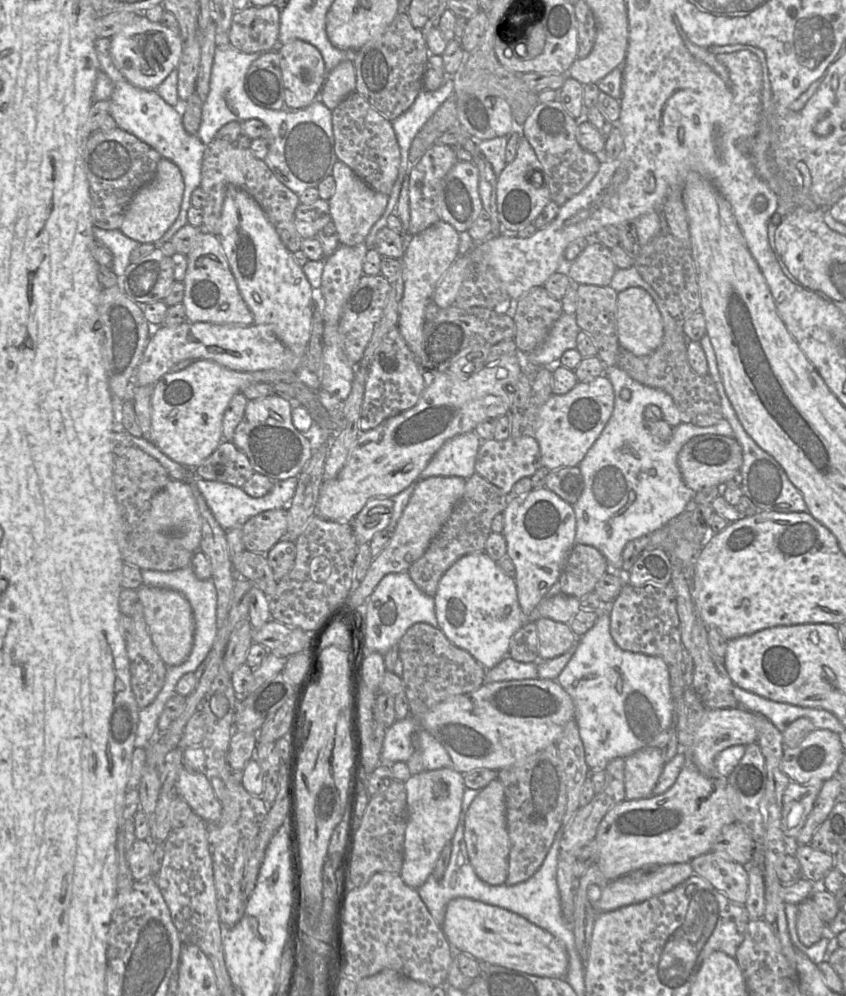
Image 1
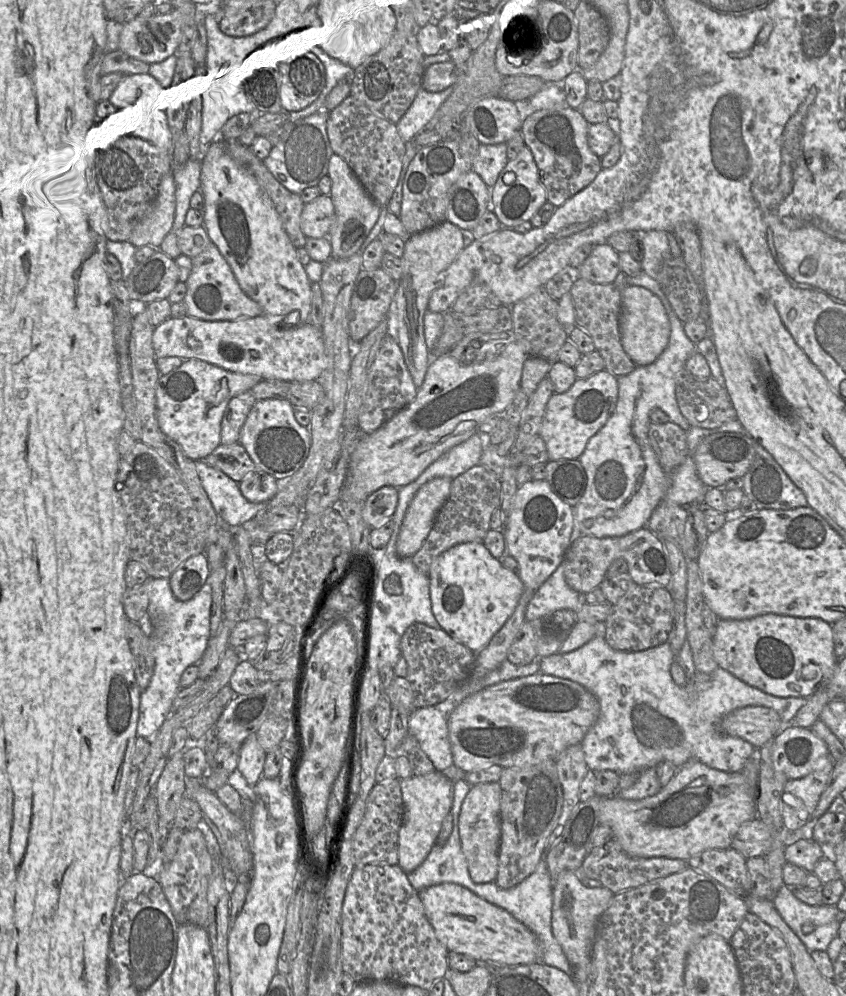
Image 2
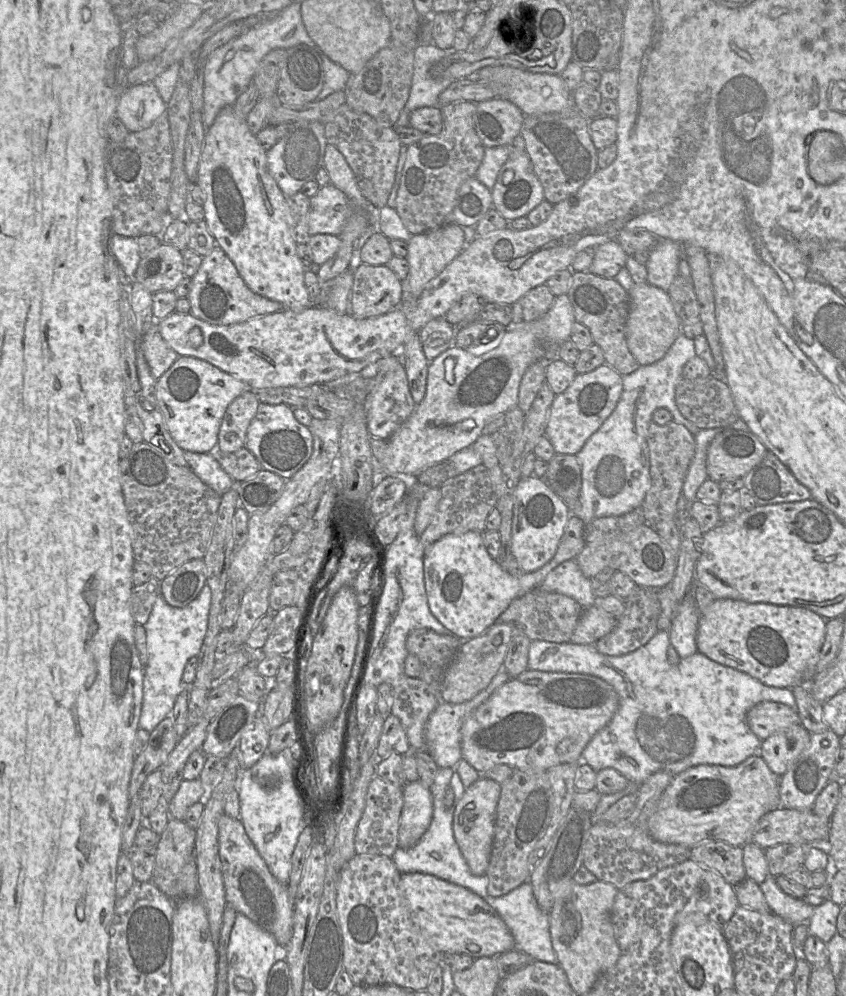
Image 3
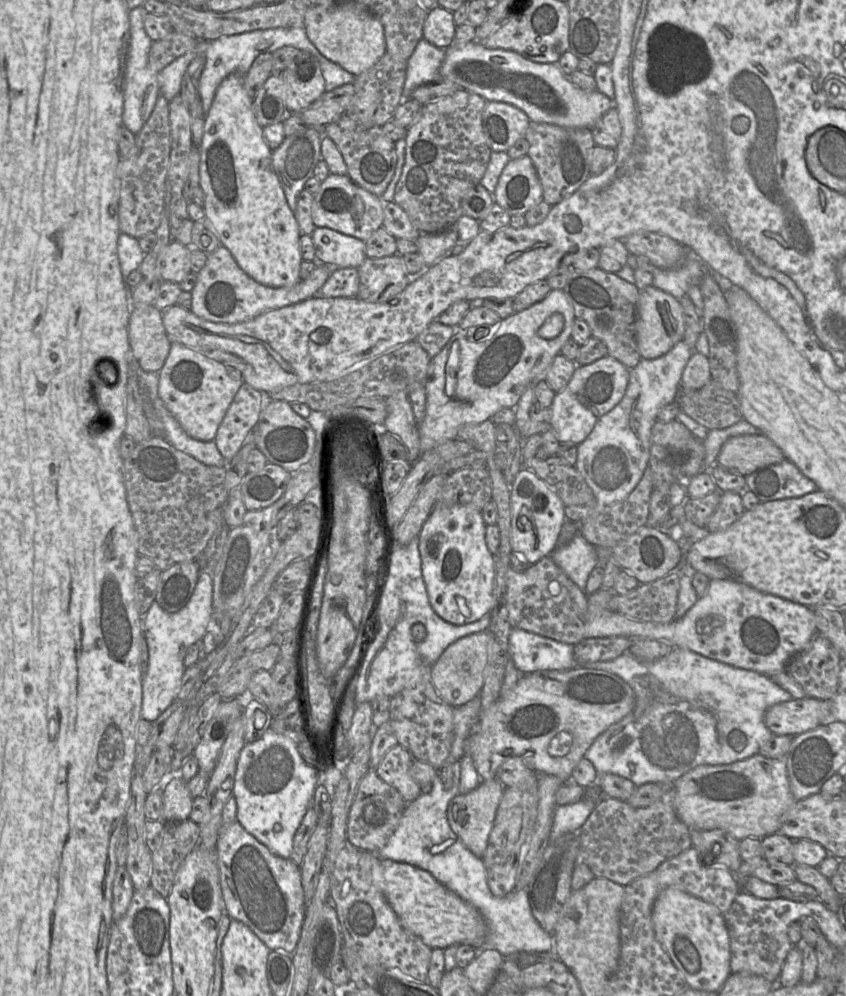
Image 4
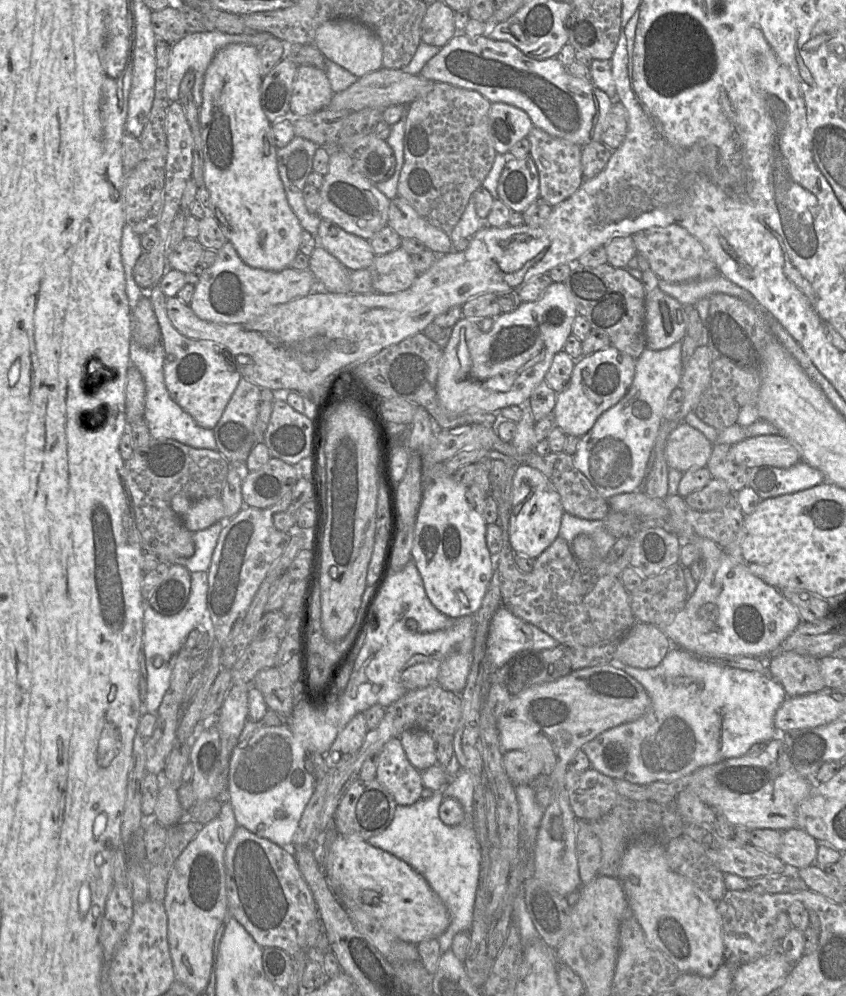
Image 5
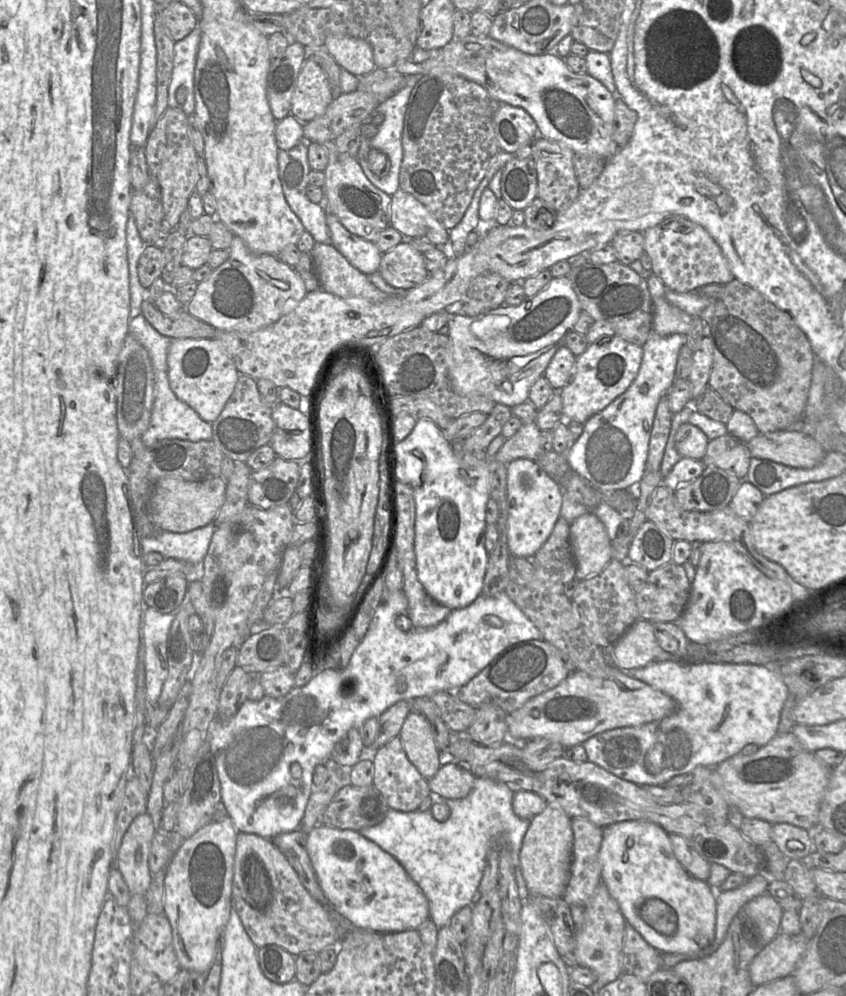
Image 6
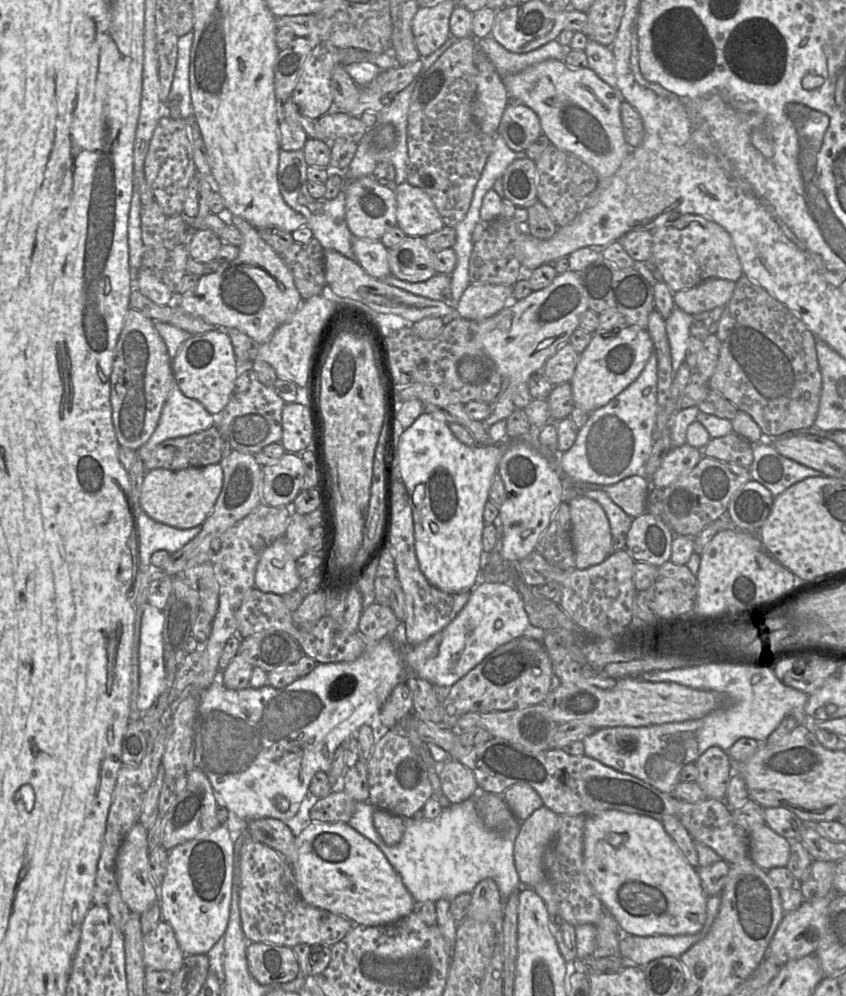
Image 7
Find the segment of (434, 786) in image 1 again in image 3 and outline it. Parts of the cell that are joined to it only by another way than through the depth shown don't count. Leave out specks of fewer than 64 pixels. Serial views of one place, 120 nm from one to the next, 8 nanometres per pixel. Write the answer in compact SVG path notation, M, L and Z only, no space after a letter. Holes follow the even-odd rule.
M419 780L407 782L403 787L404 803L400 816L398 845L413 847L428 829L433 815L433 800L430 788Z

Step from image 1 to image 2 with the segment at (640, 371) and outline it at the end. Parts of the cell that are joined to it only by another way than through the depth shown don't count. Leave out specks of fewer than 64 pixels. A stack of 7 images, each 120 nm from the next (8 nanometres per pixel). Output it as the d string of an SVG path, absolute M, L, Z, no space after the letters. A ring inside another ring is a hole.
M682 368L676 377L675 396L691 427L718 428L737 418L726 388L711 376L698 378Z

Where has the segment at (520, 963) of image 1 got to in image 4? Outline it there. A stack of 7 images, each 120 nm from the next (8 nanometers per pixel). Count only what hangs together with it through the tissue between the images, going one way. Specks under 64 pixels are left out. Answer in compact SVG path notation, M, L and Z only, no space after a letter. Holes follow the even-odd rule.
M381 859L384 895L403 926L430 948L484 945L486 923L479 911L437 881L428 871L404 862Z

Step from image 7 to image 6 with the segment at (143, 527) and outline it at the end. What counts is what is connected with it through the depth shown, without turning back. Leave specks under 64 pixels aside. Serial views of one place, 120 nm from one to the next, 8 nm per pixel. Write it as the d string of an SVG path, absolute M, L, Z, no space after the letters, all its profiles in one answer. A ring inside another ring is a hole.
M210 523L186 533L162 531L153 537L142 537L142 557L151 552L159 552L164 558L178 559L199 569L215 530L215 524Z

